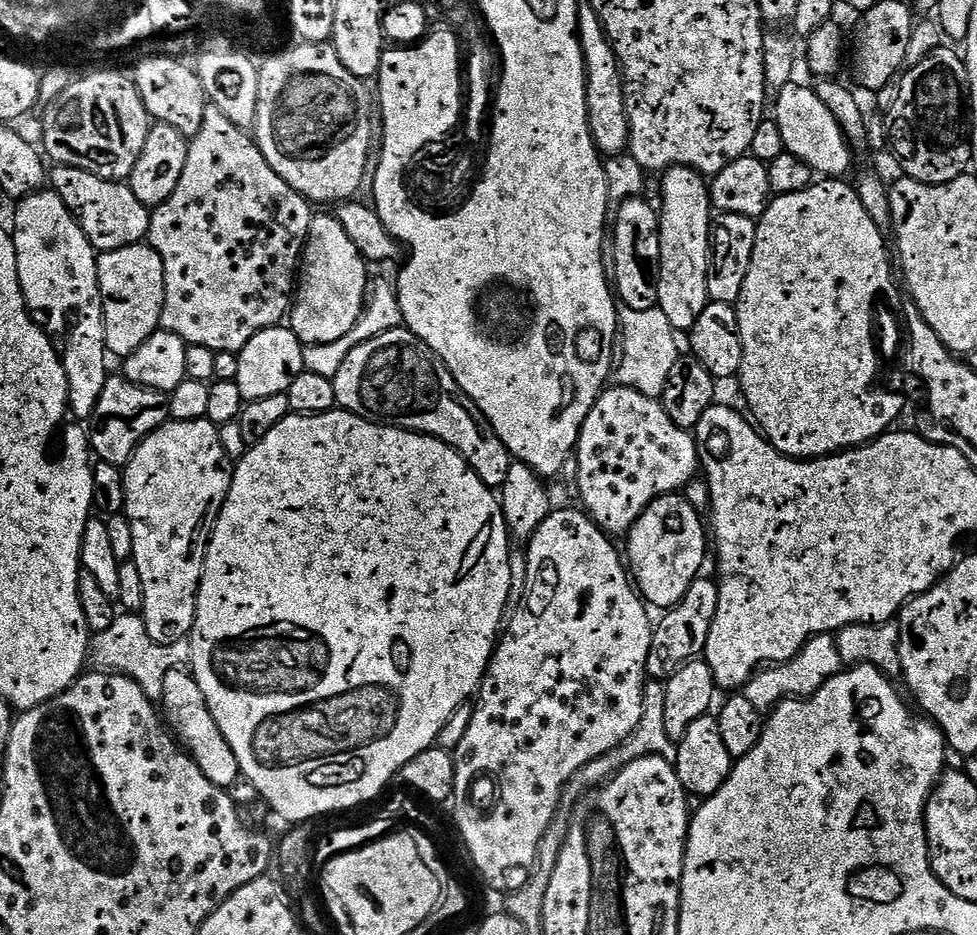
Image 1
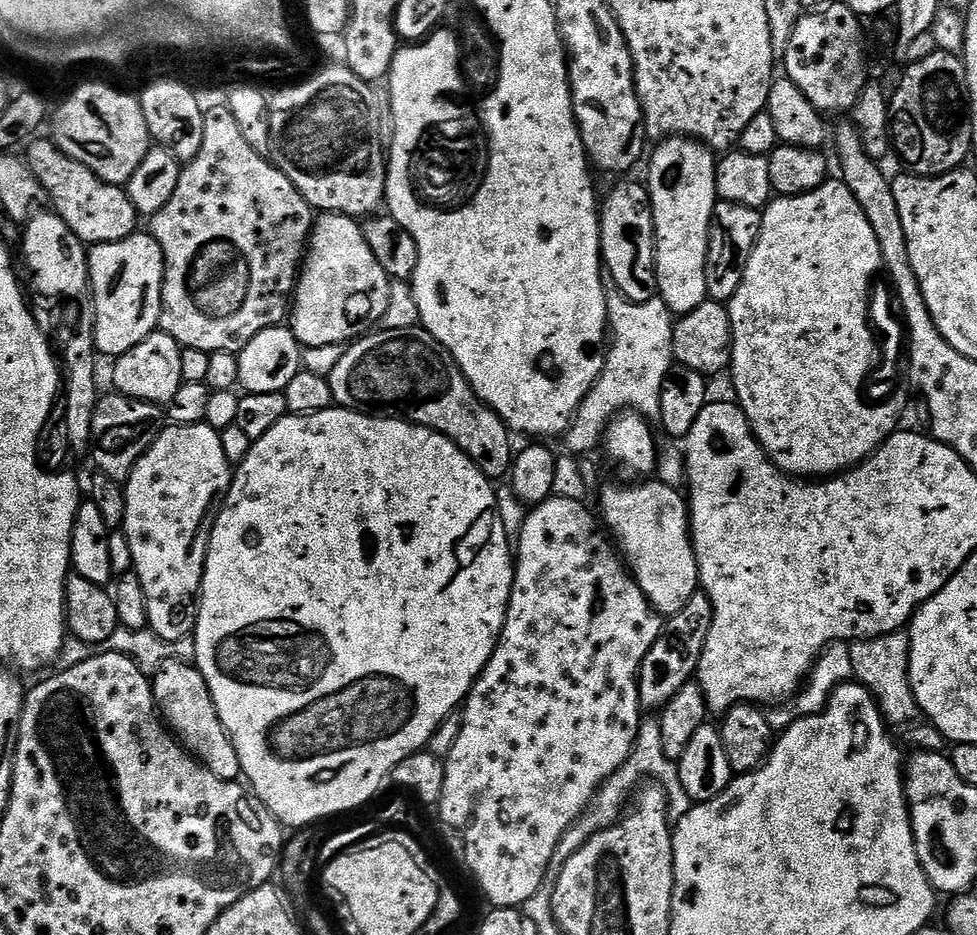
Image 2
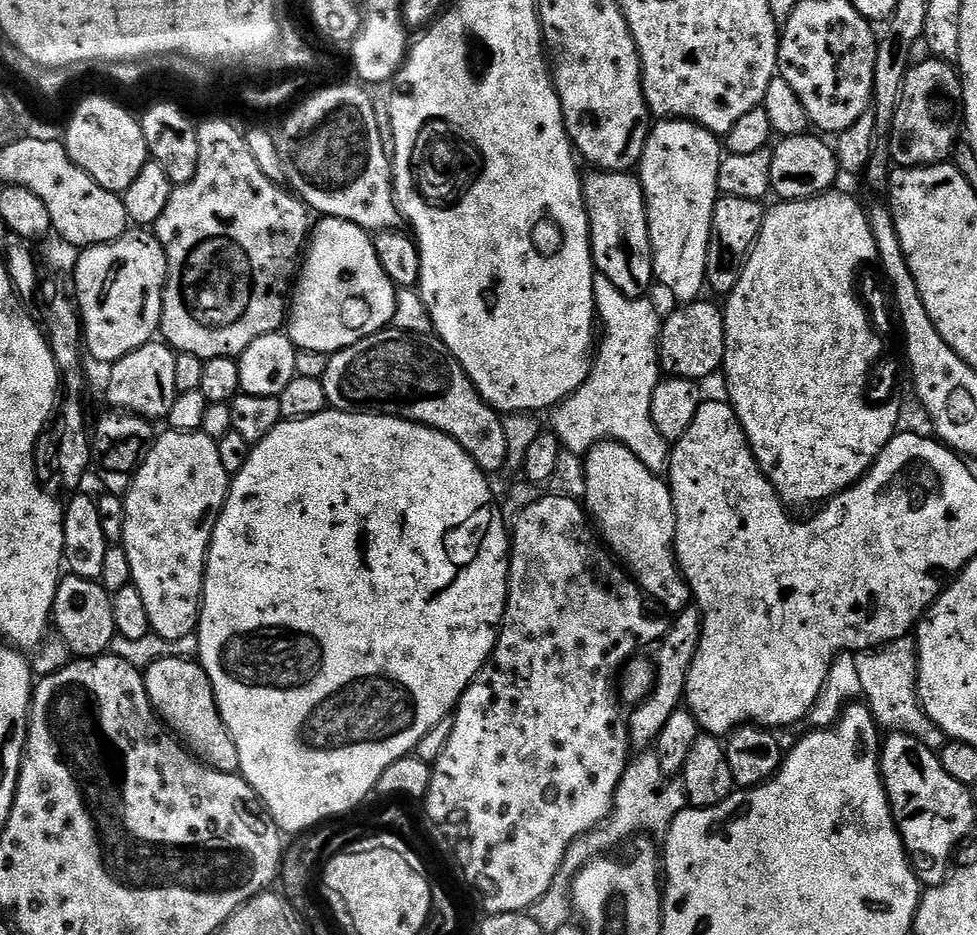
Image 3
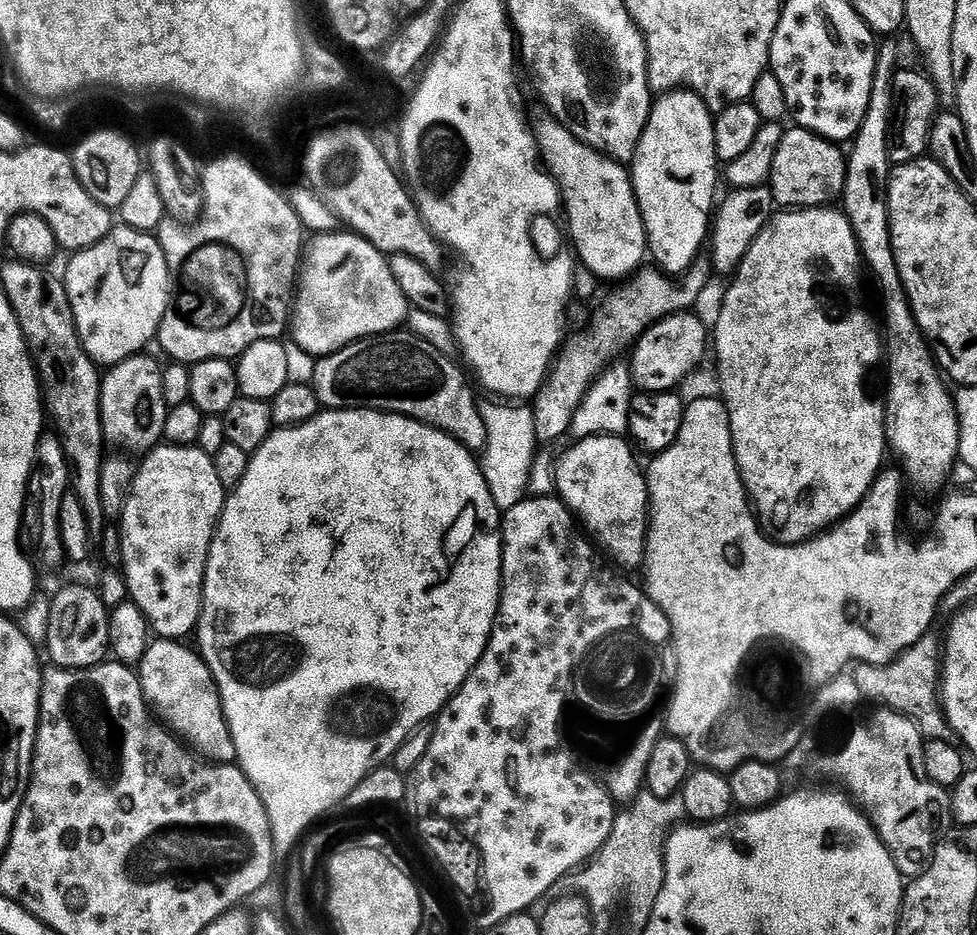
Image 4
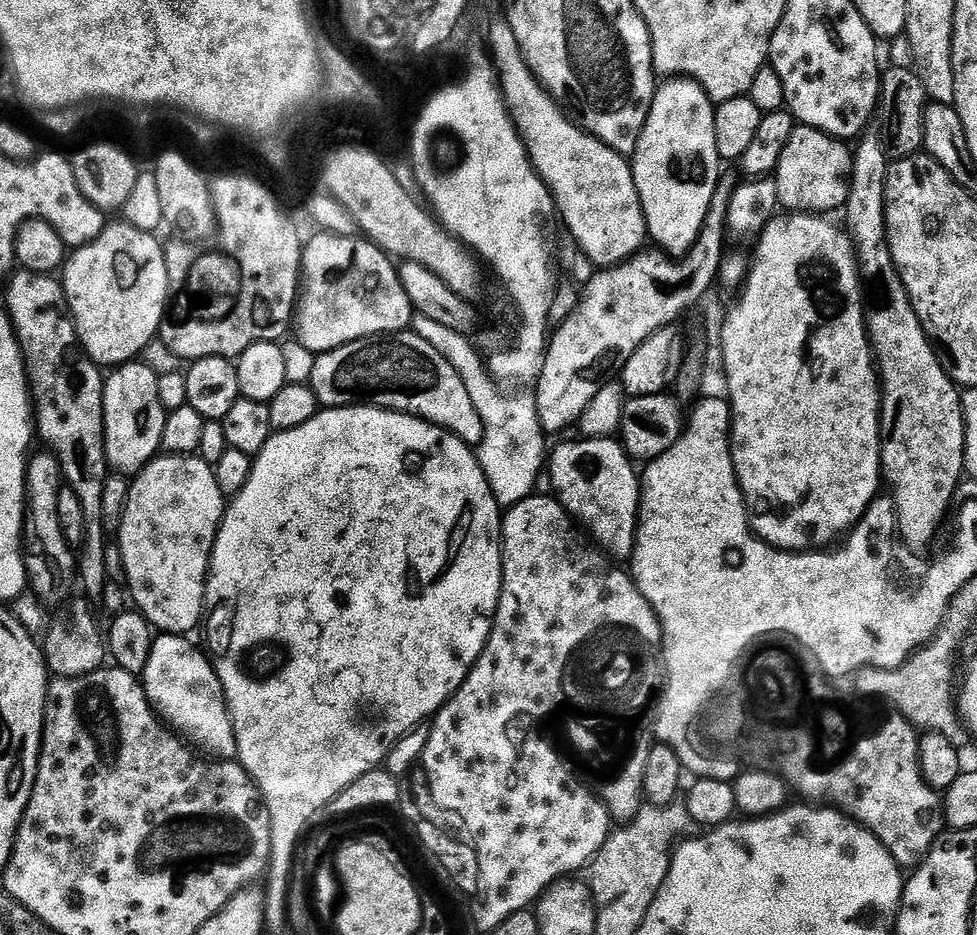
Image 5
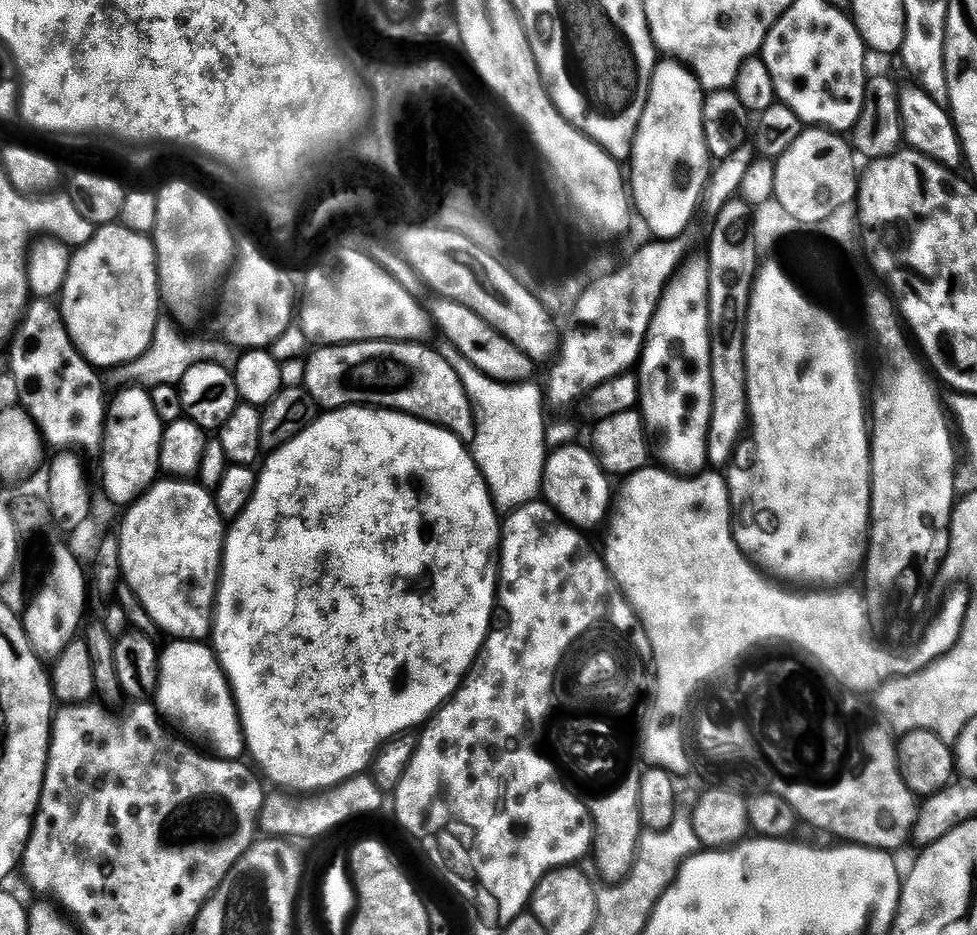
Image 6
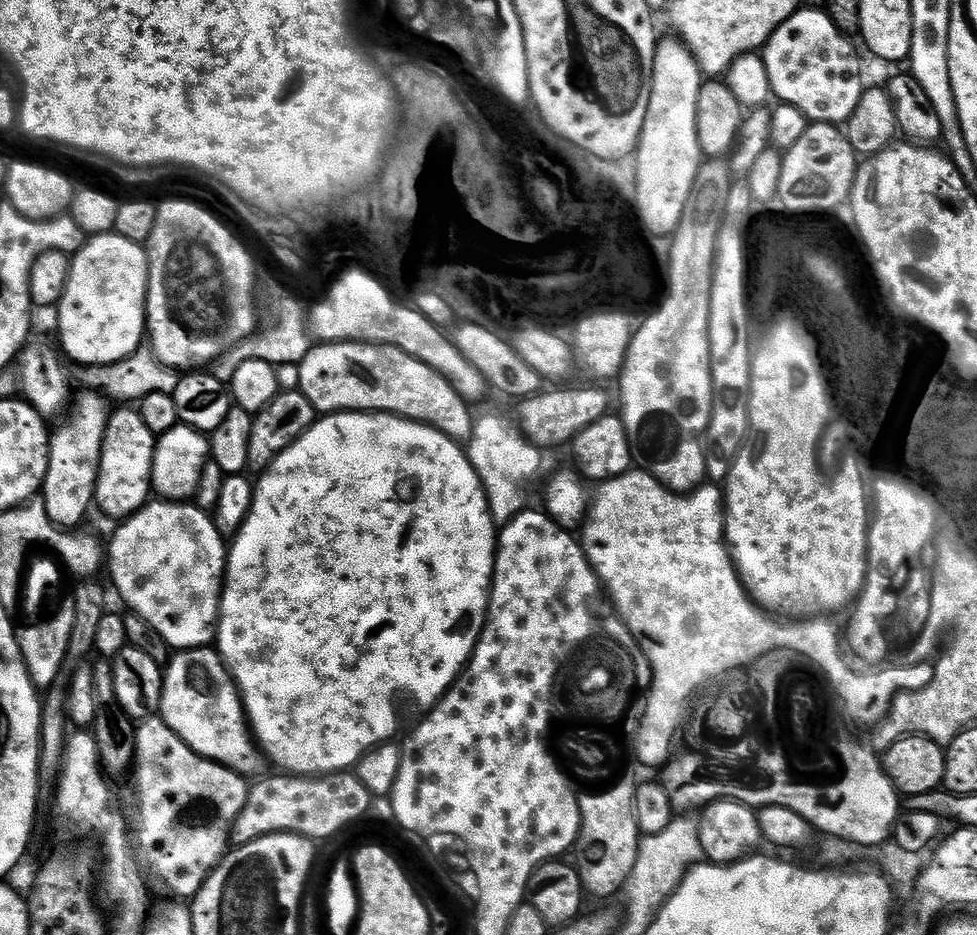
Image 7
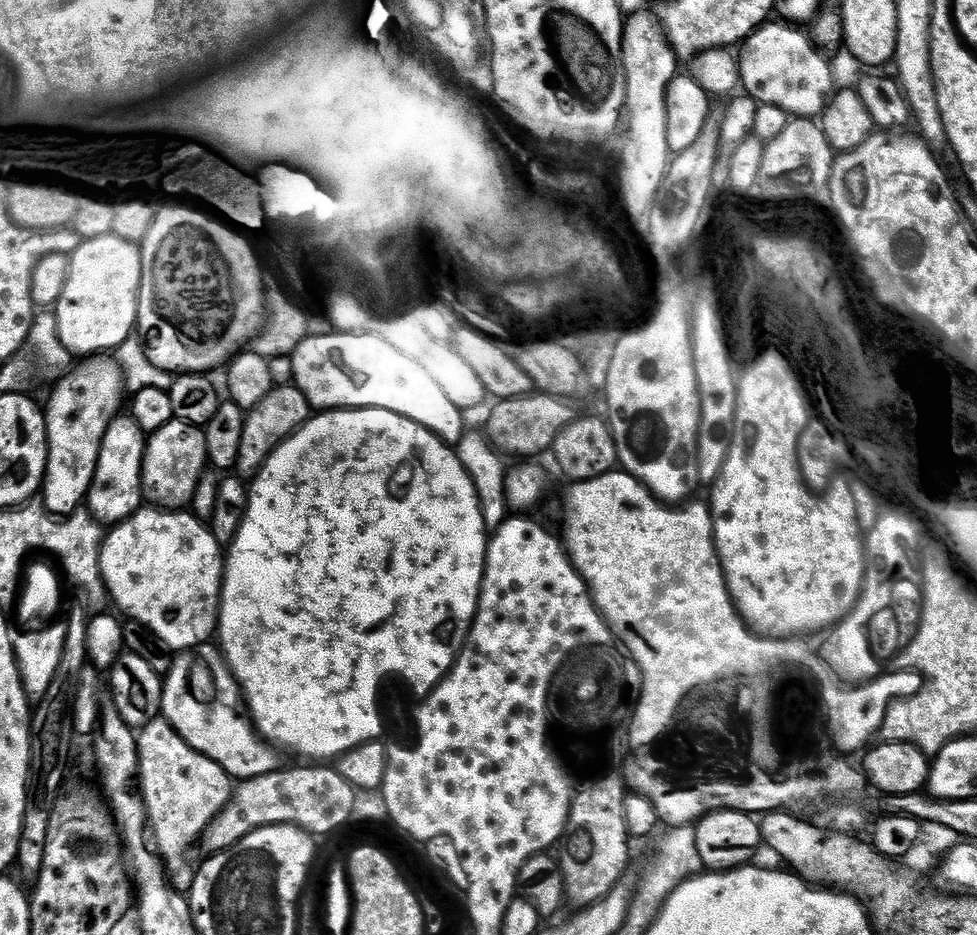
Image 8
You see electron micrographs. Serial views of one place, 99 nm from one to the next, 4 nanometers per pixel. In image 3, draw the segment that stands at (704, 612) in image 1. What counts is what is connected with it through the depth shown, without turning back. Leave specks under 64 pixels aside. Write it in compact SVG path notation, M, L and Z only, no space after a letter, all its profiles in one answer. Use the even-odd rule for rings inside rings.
M689 606L684 611L675 613L667 634L663 636L655 649L655 652L657 651L656 656L654 655L655 685L652 691L648 693L648 697L632 711L632 715L626 720L628 739L633 749L651 749L655 745L662 726L666 726L666 718L670 718L670 714L674 714L681 707L682 701L685 699L684 687L688 681L690 666L700 645L701 631L702 621L699 608Z

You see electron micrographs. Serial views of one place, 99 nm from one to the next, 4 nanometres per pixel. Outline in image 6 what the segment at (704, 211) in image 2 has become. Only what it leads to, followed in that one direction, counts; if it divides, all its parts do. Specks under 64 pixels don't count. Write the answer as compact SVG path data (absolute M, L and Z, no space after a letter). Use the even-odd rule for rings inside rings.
M671 58L657 63L652 72L646 110L642 110L642 122L636 131L630 167L635 211L639 219L652 223L650 230L656 229L661 240L674 240L689 231L688 223L695 218L696 207L701 207L710 177L713 175L714 161L708 153L704 133L705 95L704 89L696 80L696 75Z

